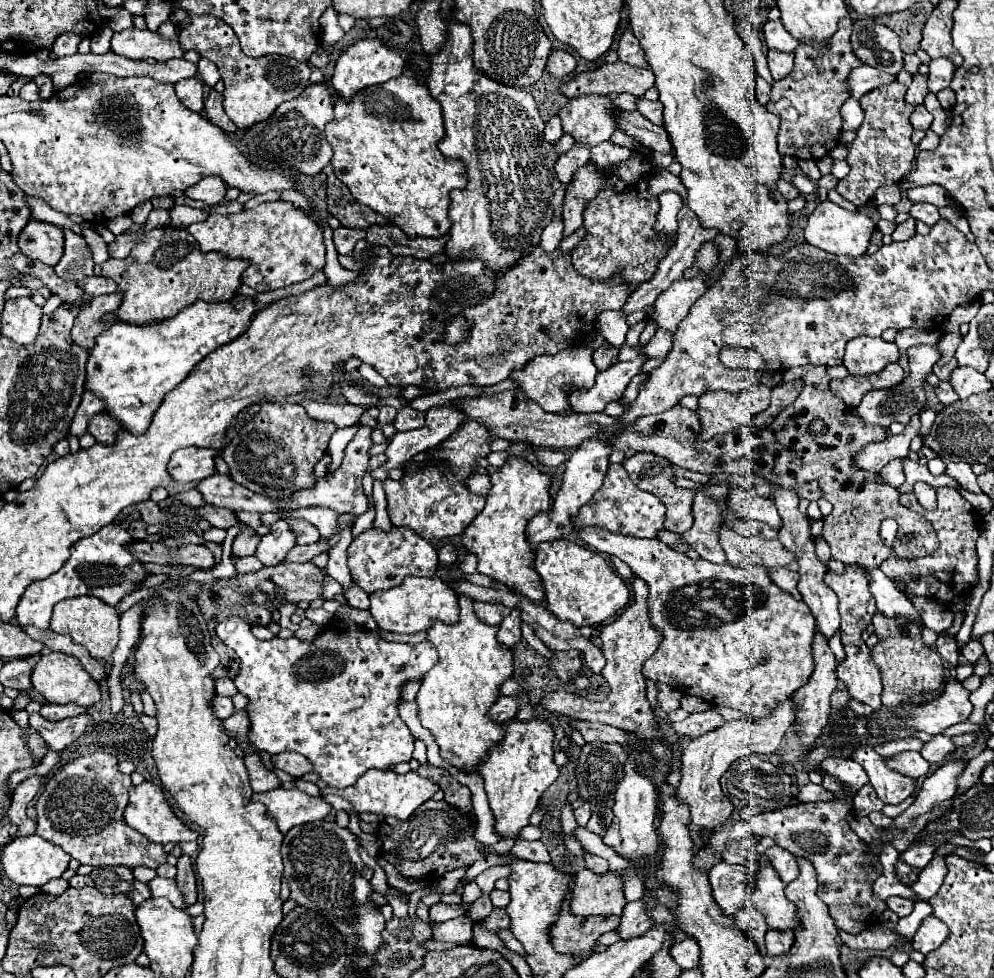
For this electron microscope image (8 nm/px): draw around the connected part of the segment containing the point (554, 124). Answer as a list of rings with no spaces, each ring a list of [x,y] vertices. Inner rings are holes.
[[[552,115],[546,123],[546,129],[544,129],[544,139],[546,141],[558,141],[562,137],[562,127],[560,127],[560,119],[558,115]]]

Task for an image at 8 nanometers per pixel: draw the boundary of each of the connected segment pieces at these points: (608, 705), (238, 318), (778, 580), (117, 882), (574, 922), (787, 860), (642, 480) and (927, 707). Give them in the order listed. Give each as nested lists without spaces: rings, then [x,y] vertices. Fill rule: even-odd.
[[[632,577],[630,585],[632,585],[632,593],[634,593],[634,603],[630,603],[628,609],[616,621],[604,625],[602,631],[600,631],[602,653],[604,653],[606,659],[601,674],[610,687],[610,695],[606,697],[606,701],[592,703],[586,697],[576,695],[576,693],[554,691],[554,693],[550,693],[542,699],[542,707],[548,709],[548,711],[558,711],[562,715],[570,715],[574,719],[606,723],[606,725],[612,725],[612,727],[618,727],[618,729],[624,729],[624,731],[632,731],[640,739],[646,739],[648,741],[646,749],[652,749],[652,755],[654,755],[654,769],[648,775],[652,777],[652,781],[658,789],[660,783],[664,781],[666,773],[668,773],[672,751],[668,749],[666,743],[658,741],[658,729],[656,729],[654,713],[652,713],[650,703],[646,701],[646,679],[642,675],[642,663],[658,649],[660,631],[656,631],[652,627],[650,617],[648,617],[648,607],[646,607],[648,587],[646,587],[646,581],[642,581],[640,577]]]
[[[236,295],[228,301],[218,303],[194,303],[192,307],[186,307],[180,311],[174,319],[166,319],[166,323],[146,323],[146,327],[134,327],[132,323],[112,323],[106,331],[102,331],[94,343],[94,351],[88,357],[86,363],[86,391],[90,391],[94,397],[102,399],[104,411],[118,419],[122,429],[132,435],[142,435],[154,411],[162,403],[164,395],[172,391],[192,369],[196,363],[200,363],[208,353],[218,349],[220,345],[240,337],[252,321],[254,315],[254,301],[244,295]]]
[[[780,567],[778,571],[770,571],[770,579],[784,591],[788,591],[794,599],[802,599],[800,591],[796,589],[796,583],[798,583],[798,573],[796,571],[790,571],[788,567]]]
[[[98,867],[92,869],[92,873],[88,875],[74,875],[70,879],[72,887],[96,887],[104,893],[124,893],[128,895],[132,889],[132,869],[130,867]]]
[[[566,897],[562,899],[558,919],[550,927],[550,939],[558,953],[562,955],[578,955],[582,959],[594,953],[598,939],[602,933],[616,929],[620,923],[618,915],[590,915],[582,919],[582,915],[570,915],[570,907],[566,907]]]
[[[774,845],[774,847],[768,847],[768,849],[764,851],[764,855],[766,855],[766,859],[770,861],[770,865],[778,871],[778,875],[780,875],[780,879],[782,879],[784,883],[790,883],[792,879],[798,877],[796,857],[790,855],[786,849]]]
[[[636,453],[634,457],[630,459],[624,459],[624,469],[628,471],[628,477],[636,483],[636,487],[640,487],[642,491],[648,491],[652,495],[656,495],[664,507],[666,507],[666,517],[664,517],[664,527],[668,531],[688,531],[692,527],[692,513],[690,513],[690,507],[692,507],[692,499],[694,499],[694,493],[690,489],[680,489],[672,483],[674,479],[674,473],[670,471],[670,461],[668,459],[662,459],[658,455],[650,455],[650,453]]]
[[[950,677],[944,685],[940,697],[926,701],[924,705],[912,711],[912,717],[906,721],[908,727],[916,727],[918,731],[938,735],[946,727],[966,721],[972,713],[972,703],[968,701],[970,691],[962,687],[954,677]]]

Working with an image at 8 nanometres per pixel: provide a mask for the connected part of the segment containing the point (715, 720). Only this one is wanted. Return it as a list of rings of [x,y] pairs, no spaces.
[[[708,709],[708,711],[702,711],[702,713],[690,713],[684,721],[678,721],[678,723],[672,723],[672,729],[674,733],[678,735],[692,735],[692,737],[700,737],[716,727],[724,725],[724,719],[714,711],[714,709]]]

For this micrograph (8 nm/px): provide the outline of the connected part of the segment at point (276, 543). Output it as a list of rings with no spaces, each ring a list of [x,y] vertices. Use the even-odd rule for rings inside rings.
[[[280,519],[270,527],[270,533],[262,537],[256,549],[256,557],[262,561],[262,565],[278,565],[294,545],[294,531],[290,531],[290,525]]]

